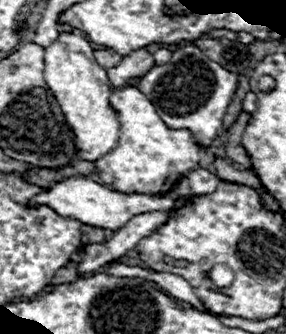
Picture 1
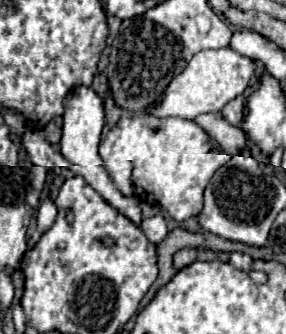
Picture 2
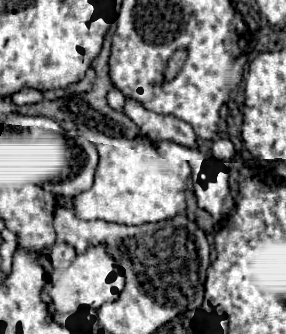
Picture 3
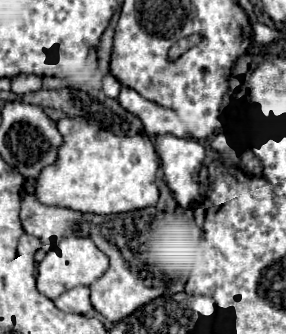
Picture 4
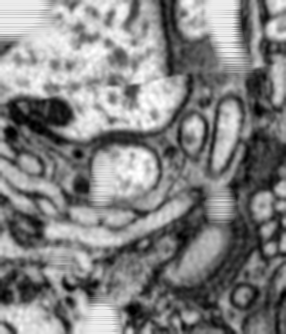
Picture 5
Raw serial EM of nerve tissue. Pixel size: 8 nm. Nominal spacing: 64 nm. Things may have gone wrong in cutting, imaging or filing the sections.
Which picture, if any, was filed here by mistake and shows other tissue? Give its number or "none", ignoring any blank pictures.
5

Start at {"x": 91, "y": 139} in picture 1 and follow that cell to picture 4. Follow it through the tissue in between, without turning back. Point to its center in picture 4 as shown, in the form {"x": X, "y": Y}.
{"x": 77, "y": 262}

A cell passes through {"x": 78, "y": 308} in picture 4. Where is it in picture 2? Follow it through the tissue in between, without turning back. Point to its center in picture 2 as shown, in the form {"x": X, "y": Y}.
{"x": 254, "y": 45}

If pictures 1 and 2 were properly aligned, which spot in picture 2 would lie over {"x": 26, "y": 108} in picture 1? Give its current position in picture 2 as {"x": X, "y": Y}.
{"x": 166, "y": 41}

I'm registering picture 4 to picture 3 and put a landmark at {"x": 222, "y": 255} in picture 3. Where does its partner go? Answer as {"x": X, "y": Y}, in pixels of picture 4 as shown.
{"x": 210, "y": 242}

